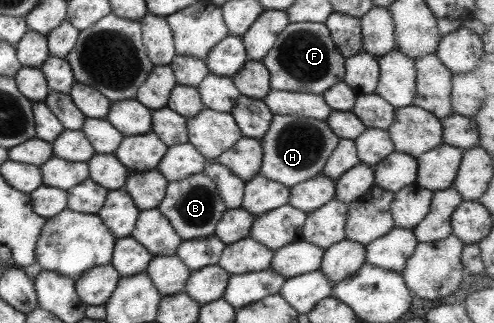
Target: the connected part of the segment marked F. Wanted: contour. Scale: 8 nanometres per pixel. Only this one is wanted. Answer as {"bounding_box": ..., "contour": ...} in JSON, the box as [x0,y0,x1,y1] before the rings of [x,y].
{"bounding_box":[261,22,345,94],"contour":[[[317,22],[288,23],[276,35],[272,48],[261,63],[268,71],[270,90],[295,93],[322,94],[329,86],[343,80],[345,69],[345,58],[332,42],[329,30],[324,23]]]}

